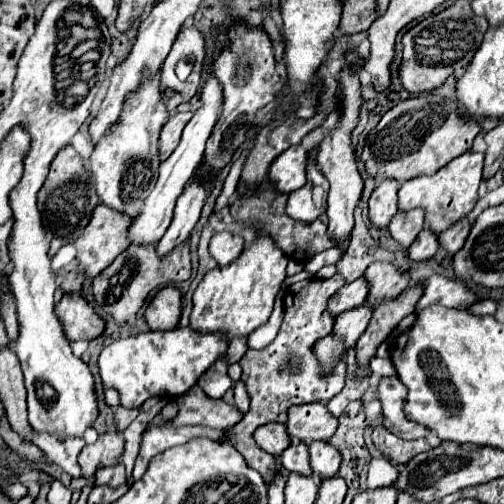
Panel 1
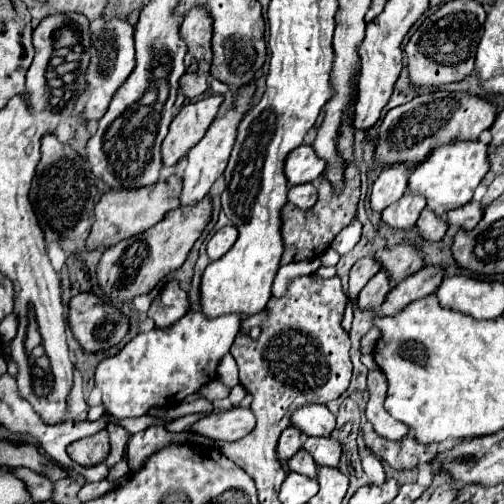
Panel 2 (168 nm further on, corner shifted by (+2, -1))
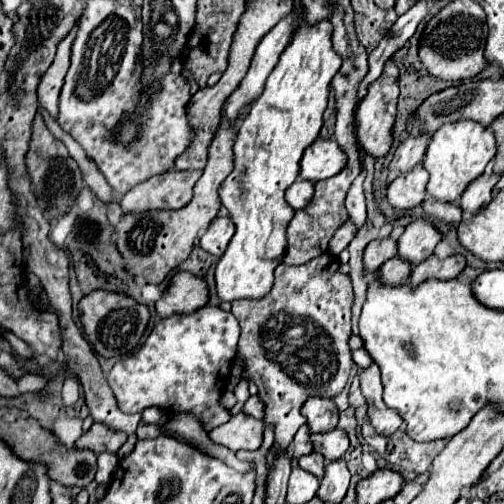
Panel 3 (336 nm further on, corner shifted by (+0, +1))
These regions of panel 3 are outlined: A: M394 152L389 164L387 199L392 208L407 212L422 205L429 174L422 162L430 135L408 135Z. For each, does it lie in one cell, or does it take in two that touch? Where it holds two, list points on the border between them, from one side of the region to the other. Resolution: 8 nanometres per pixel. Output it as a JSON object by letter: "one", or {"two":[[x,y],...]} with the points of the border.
{"A":{"two":[[421,161],[404,171],[388,182]]}}

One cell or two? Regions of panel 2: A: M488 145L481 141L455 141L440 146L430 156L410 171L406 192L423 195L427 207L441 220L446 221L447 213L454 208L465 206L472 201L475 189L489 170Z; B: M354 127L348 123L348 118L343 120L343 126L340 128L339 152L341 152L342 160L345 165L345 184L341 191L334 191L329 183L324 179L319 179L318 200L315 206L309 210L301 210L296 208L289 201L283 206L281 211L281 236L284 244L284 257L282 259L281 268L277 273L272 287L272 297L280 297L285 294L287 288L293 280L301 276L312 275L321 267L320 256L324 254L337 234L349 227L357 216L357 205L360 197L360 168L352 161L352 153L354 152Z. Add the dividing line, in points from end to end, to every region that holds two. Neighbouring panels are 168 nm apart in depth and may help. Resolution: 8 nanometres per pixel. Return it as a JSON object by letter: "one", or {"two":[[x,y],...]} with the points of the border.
{"A":"one","B":{"two":[[319,258],[290,261],[282,265]]}}

